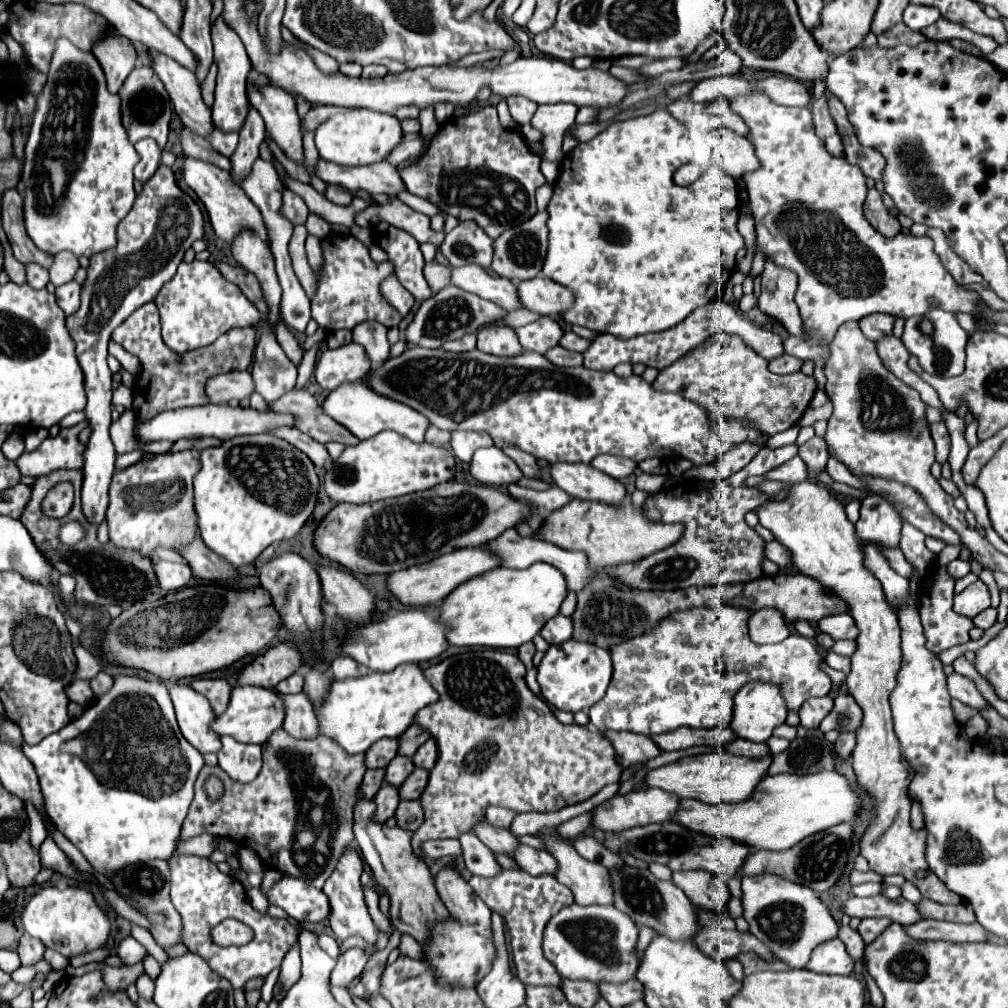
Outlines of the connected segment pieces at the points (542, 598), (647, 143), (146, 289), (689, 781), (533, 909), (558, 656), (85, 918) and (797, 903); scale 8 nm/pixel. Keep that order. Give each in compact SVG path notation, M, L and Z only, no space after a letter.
M534 563L522 571L498 567L498 571L488 571L488 575L478 575L472 583L456 587L440 607L440 619L452 627L448 633L452 645L516 649L532 641L546 621L560 613L566 595L568 585L564 575L548 563Z
M660 109L646 117L628 119L622 123L612 123L608 129L598 133L588 143L578 143L570 153L564 155L560 163L560 179L554 183L554 195L546 205L548 211L548 229L550 229L550 245L544 261L542 273L568 287L574 295L574 305L568 311L562 311L560 317L570 325L582 325L596 333L610 333L618 339L630 339L636 335L652 333L652 331L666 331L678 323L682 323L694 309L708 305L712 299L718 297L722 285L730 279L736 271L736 253L744 247L744 239L738 233L738 189L736 179L726 175L720 167L708 167L698 181L688 187L678 187L674 183L674 171L688 163L688 129L678 119L674 119L666 109Z
M158 167L156 175L152 177L152 181L148 181L142 189L142 195L136 197L136 203L132 207L132 211L120 221L118 227L118 245L116 249L108 249L102 251L100 255L92 255L90 257L90 267L88 267L88 277L82 285L82 305L80 311L76 315L70 315L66 319L66 327L70 331L70 337L76 343L76 357L78 363L82 367L84 373L84 389L86 389L86 397L88 403L84 407L84 415L86 415L86 423L92 429L86 451L84 451L84 481L82 481L82 511L88 517L88 521L100 525L104 515L106 515L106 507L108 507L108 485L110 479L114 475L114 461L116 461L116 451L114 451L114 443L110 439L110 411L112 411L112 373L108 369L106 363L106 355L108 355L108 341L110 335L116 327L120 327L138 307L142 307L144 303L152 301L160 287L172 279L172 275L176 273L176 267L180 265L184 253L190 249L190 245L196 239L202 239L204 235L204 221L202 221L202 211L200 207L176 185L174 173L170 167Z
M714 751L704 755L682 757L676 763L652 769L646 777L646 785L676 793L680 799L700 799L704 803L744 801L750 799L750 795L754 795L754 789L766 775L770 763L772 763L772 755L764 755L760 759L748 759L748 757Z
M502 869L494 877L472 875L468 885L490 907L490 911L498 913L504 919L510 931L510 945L512 945L512 957L514 957L518 979L524 985L558 987L560 975L556 973L552 963L548 963L548 959L544 959L542 955L542 931L554 913L558 913L562 907L574 901L572 891L560 885L552 875L530 875L524 869Z
M568 639L560 645L550 645L544 653L542 663L538 665L538 683L542 689L542 697L560 711L584 711L590 709L596 701L600 701L606 693L606 687L612 677L612 661L610 651L596 647L594 643Z
M68 885L66 889L42 887L26 901L20 921L28 935L40 939L48 949L56 949L66 957L102 947L110 933L108 915L98 907L92 891L84 885Z
M776 873L742 877L742 907L750 933L756 935L780 961L794 969L802 969L816 945L834 939L838 925L828 907L814 895L812 889L792 883Z

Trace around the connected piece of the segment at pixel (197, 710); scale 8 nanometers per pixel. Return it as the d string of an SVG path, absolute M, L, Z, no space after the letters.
M174 681L170 685L170 697L176 709L176 719L186 741L204 753L220 751L220 737L210 729L212 719L216 717L210 703L198 695L192 687Z

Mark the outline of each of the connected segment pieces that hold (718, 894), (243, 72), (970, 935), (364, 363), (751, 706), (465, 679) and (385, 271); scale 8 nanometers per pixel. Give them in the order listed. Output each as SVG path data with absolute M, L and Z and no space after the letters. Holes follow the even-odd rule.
M674 871L672 881L696 907L726 911L726 903L730 899L728 885L710 871Z
M218 17L212 27L212 41L214 41L214 61L218 63L218 79L216 79L216 101L212 105L212 121L216 129L222 133L238 133L246 121L250 101L246 95L246 77L250 71L250 59L244 51L240 37Z
M918 921L908 927L904 927L908 937L914 941L954 941L954 943L964 943L964 941L992 941L994 935L986 933L980 923L972 925L960 925L960 923L946 923L946 921Z
M356 343L344 345L338 349L326 349L314 367L316 381L322 389L336 389L342 383L360 379L370 371L372 363L368 361L364 349Z
M746 683L740 691L740 737L764 739L772 731L764 731L764 723L784 723L786 721L786 703L772 683Z
M474 649L474 651L468 651L468 653L460 653L460 655L452 655L452 657L446 657L444 661L436 663L436 665L430 665L428 669L424 669L424 677L428 679L428 683L438 691L440 699L424 709L420 709L414 717L414 725L420 725L424 731L430 733L430 737L436 741L436 747L438 747L438 759L436 759L436 765L430 769L430 777L428 777L428 785L420 797L420 803L422 803L422 809L424 809L424 823L418 827L418 831L412 835L412 851L414 855L420 855L424 859L424 853L422 853L422 843L428 841L428 839L448 839L448 837L460 837L464 831L470 831L472 829L472 823L480 817L484 817L486 813L486 807L488 805L500 805L500 807L508 807L508 809L514 809L518 813L530 813L530 811L536 811L536 813L552 813L552 811L558 811L566 805L576 805L580 801L586 801L590 799L592 795L596 795L602 787L610 785L610 783L620 783L622 781L622 767L616 759L616 751L614 751L614 745L608 741L608 737L600 731L590 731L588 727L582 727L582 725L562 725L550 711L548 703L534 695L526 681L524 681L524 673L526 673L526 667L522 665L522 661L512 655L512 653L506 653L506 651L492 651L492 649ZM440 773L460 773L456 779L442 779Z
M332 233L332 239L322 239L322 257L324 263L316 277L316 293L312 297L312 319L328 333L340 331L340 329L354 329L358 323L364 321L378 321L382 325L398 327L402 317L396 309L392 309L386 299L380 295L380 281L388 277L394 267L392 263L376 263L372 261L368 247L358 241L354 235L344 233Z

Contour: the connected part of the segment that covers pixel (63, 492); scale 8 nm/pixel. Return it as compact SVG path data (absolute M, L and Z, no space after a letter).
M60 483L52 488L46 495L42 509L50 517L64 517L69 513L74 500L74 488L71 483Z

